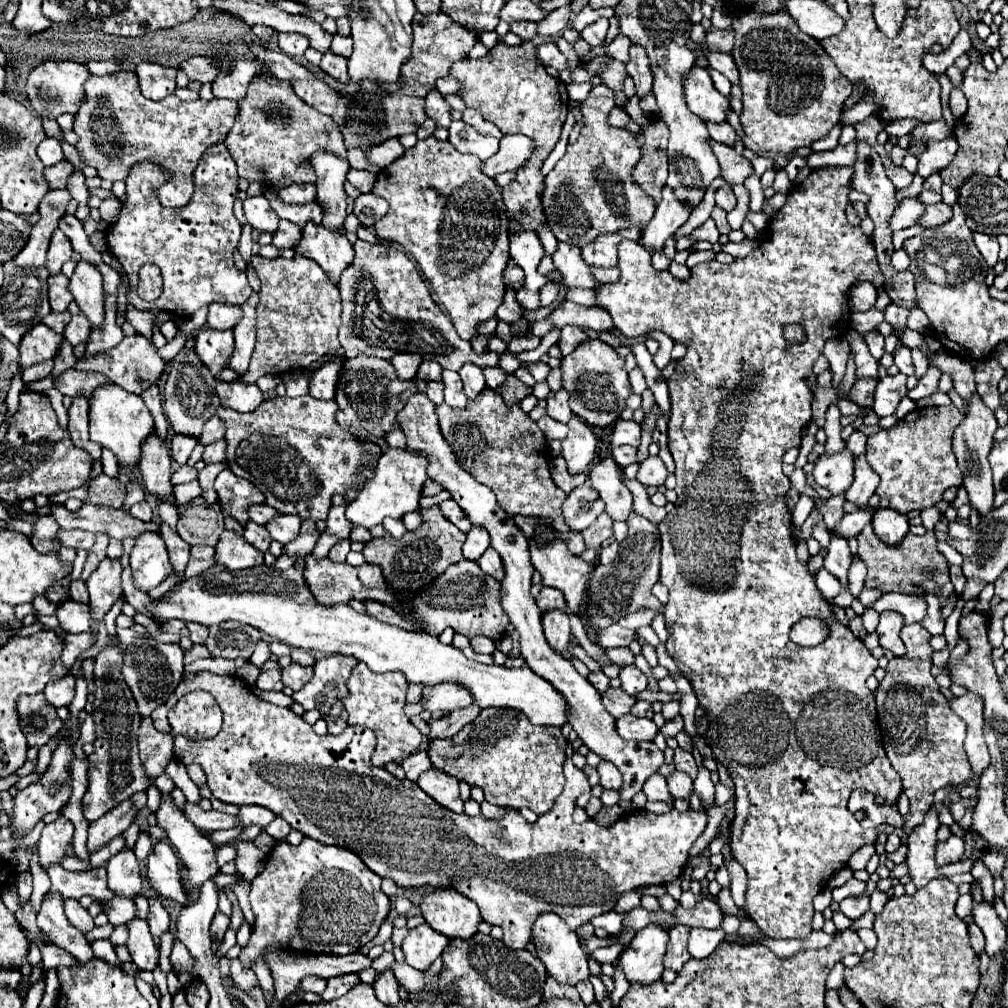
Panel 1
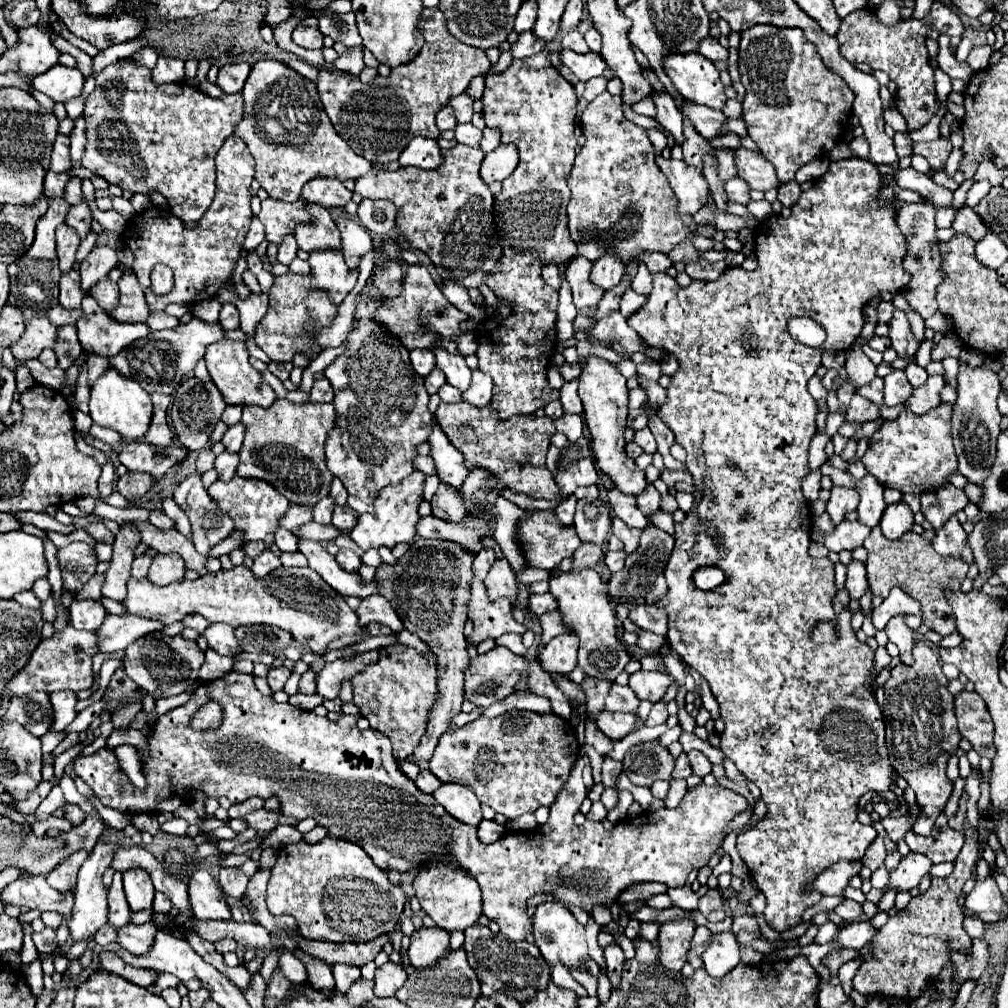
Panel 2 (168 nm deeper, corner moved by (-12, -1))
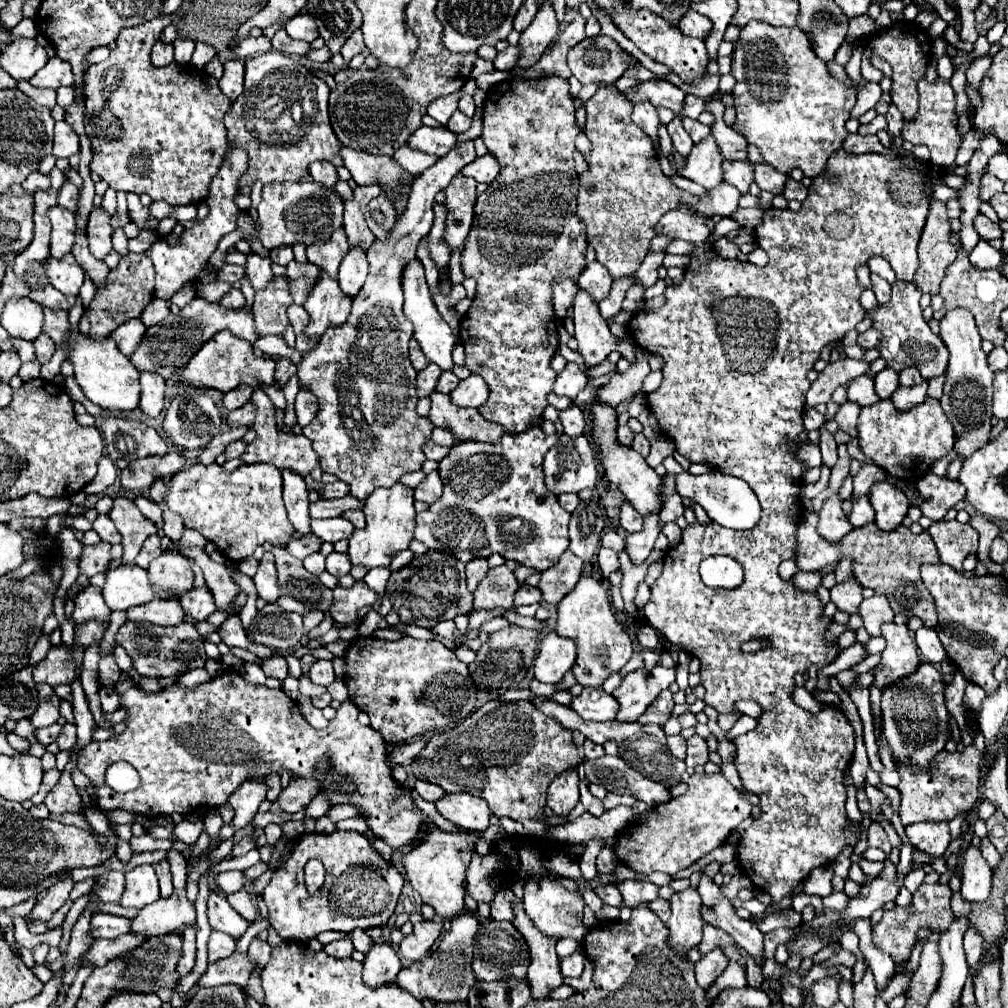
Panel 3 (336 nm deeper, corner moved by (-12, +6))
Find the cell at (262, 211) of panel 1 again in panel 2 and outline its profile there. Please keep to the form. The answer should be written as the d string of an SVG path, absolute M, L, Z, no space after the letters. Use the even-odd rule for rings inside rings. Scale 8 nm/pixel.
M267 197L261 201L259 219L265 227L265 239L269 243L281 245L285 235L295 233L297 223L313 223L313 215L305 211L307 203L303 199L297 199L293 203L285 203L273 197Z

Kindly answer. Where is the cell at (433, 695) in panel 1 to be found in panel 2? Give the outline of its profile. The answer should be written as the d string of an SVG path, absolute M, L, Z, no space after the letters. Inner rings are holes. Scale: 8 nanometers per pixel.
M493 647L485 655L477 655L471 661L471 667L465 673L465 697L481 707L489 707L499 699L505 699L515 691L517 683L527 675L527 659L523 655L515 655L507 647Z

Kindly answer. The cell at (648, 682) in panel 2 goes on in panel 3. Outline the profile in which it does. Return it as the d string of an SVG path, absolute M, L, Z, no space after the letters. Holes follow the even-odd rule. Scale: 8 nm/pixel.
M655 666L651 672L645 668L639 668L635 672L629 672L621 686L613 692L613 696L619 700L619 722L633 722L637 720L651 702L659 696L661 690L667 690L675 682L675 670Z

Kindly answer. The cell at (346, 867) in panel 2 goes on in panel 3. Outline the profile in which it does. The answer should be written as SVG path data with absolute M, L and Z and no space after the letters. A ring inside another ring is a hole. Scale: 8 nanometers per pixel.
M335 830L331 834L317 834L317 832L301 834L297 838L297 844L293 846L293 852L285 860L285 864L275 870L271 882L265 886L263 898L265 898L269 911L269 922L279 932L279 936L283 940L307 942L327 930L337 930L337 932L349 934L355 928L369 930L375 926L385 926L395 912L401 888L403 888L401 872L391 862L383 860L381 854L373 848L373 844L363 834L353 832L353 830ZM309 858L321 860L327 870L325 884L315 894L309 894L305 888L305 882L303 882L303 866Z

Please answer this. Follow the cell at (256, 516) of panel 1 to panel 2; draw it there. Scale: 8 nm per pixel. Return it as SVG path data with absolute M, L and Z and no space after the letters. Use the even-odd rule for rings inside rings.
M291 505L289 511L285 513L285 517L281 519L281 527L295 531L297 527L305 525L313 521L313 507L305 507L305 505Z

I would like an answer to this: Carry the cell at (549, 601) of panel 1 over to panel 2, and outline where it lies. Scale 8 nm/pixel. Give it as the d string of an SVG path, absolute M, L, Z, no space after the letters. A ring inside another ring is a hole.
M543 593L543 595L531 595L529 597L529 607L533 607L535 615L543 615L547 611L557 609L557 601L551 593Z

